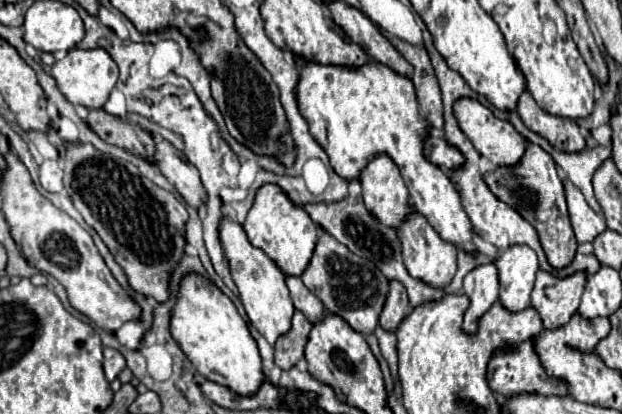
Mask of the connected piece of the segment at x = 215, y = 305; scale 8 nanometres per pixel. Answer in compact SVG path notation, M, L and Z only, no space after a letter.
M189 275L181 283L173 315L171 335L199 371L199 375L213 383L225 385L227 389L233 389L233 393L257 393L257 389L265 383L261 355L255 339L247 329L247 323L237 313L237 307L227 295L223 295L211 281L199 275Z

